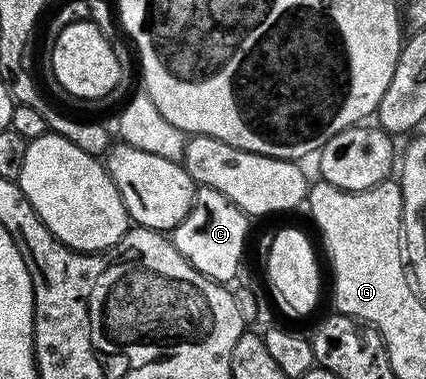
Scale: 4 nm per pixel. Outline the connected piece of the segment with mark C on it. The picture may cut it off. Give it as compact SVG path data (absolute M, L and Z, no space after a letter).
M204 185L194 190L192 207L176 230L176 244L180 255L184 255L196 271L213 281L230 283L235 280L233 277L242 265L242 252L246 249L246 232L250 224L251 218L236 207L236 203L220 195L220 191Z

